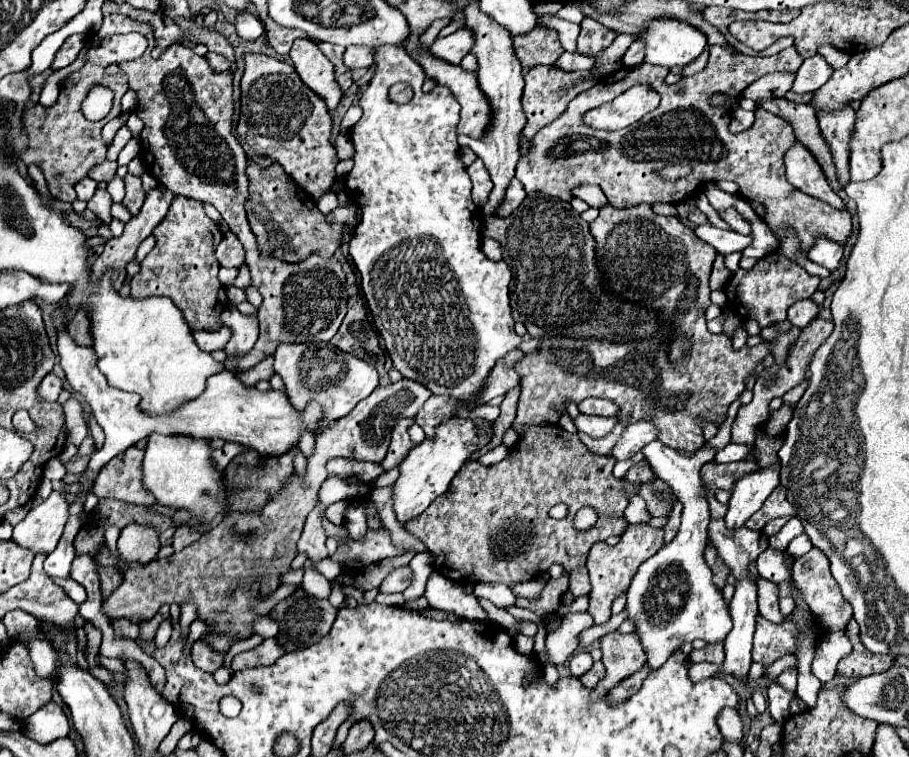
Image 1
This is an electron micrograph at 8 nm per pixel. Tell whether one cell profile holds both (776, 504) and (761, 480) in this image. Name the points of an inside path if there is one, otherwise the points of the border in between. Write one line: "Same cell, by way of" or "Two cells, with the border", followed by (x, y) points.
Two cells, with the border (745, 526), (745, 521), (750, 519), (763, 506), (769, 495), (772, 495), (773, 491), (780, 484)

